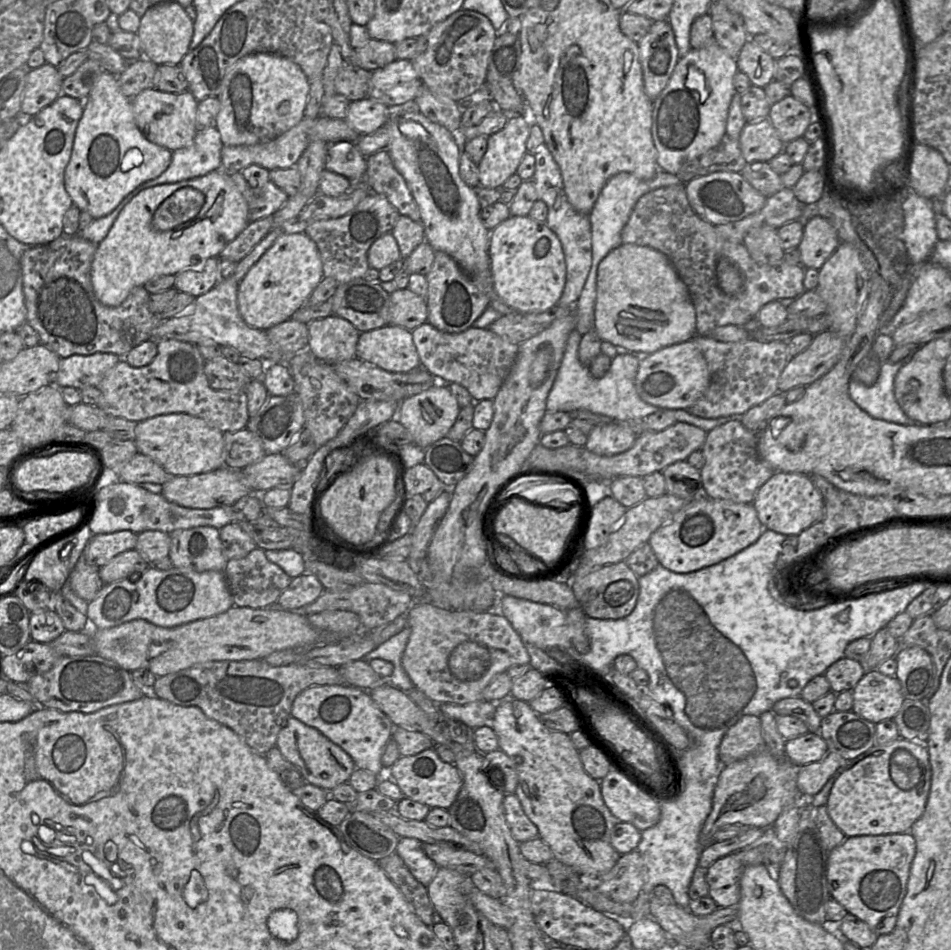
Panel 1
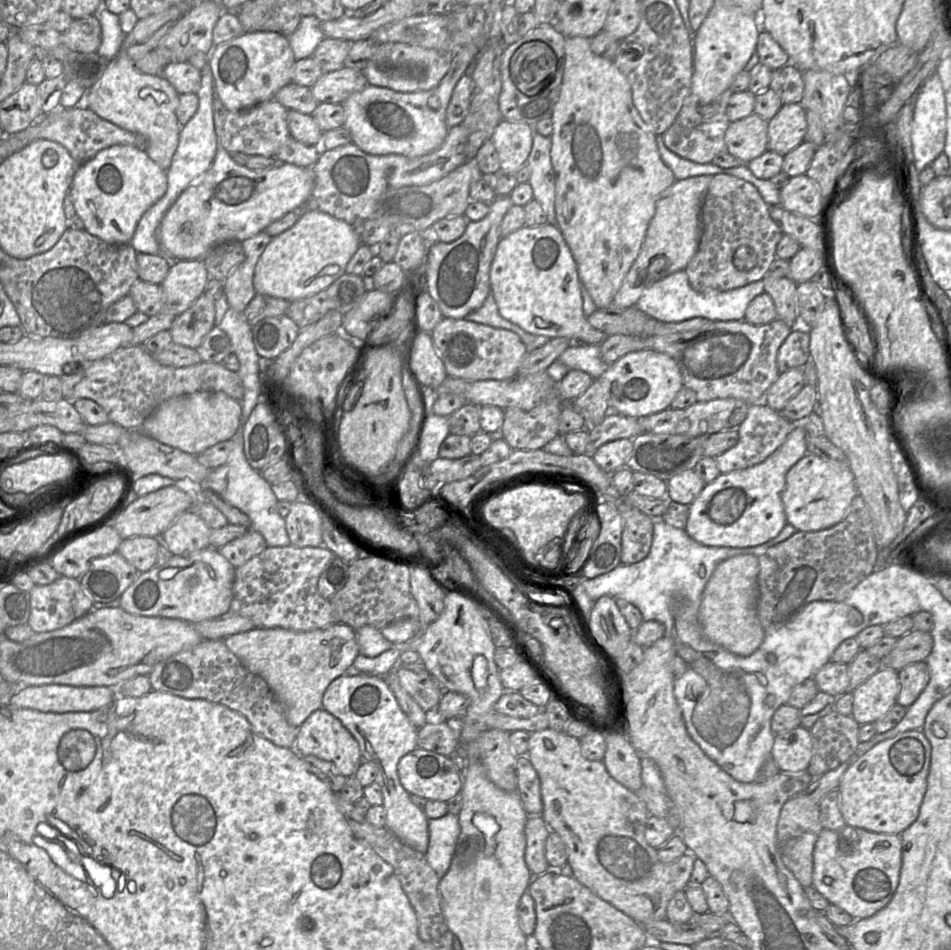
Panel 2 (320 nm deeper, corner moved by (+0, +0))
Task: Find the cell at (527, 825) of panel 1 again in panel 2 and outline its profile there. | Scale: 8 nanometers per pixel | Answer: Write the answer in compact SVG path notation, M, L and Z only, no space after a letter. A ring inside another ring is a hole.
M529 816L525 825L526 848L525 863L534 876L549 870L545 858L545 843L551 830L542 816Z

